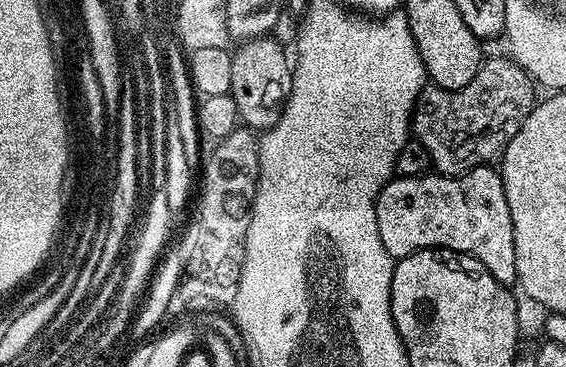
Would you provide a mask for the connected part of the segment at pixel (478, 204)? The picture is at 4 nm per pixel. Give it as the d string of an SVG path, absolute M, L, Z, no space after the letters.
M496 167L472 168L462 176L440 174L397 176L382 186L377 199L375 218L379 222L379 238L394 261L402 260L421 248L450 248L462 252L487 266L500 284L517 284L515 270L515 234L511 226L511 210L507 210L507 194L503 190L500 171Z

